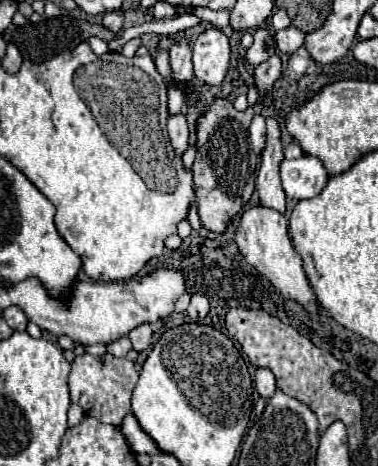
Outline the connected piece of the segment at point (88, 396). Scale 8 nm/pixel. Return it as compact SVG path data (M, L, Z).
M112 354L76 356L72 362L70 378L68 378L72 402L82 406L82 410L88 416L94 416L100 422L112 424L112 426L120 426L122 418L130 412L130 398L132 398L136 382L138 382L138 372L134 364L126 358L116 358Z

